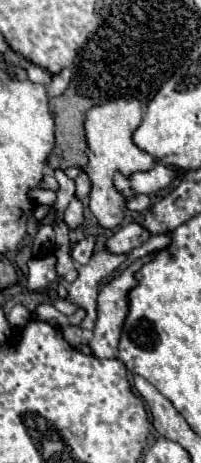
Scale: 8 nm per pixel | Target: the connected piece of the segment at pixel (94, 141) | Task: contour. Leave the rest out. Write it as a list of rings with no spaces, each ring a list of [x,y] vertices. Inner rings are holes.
[[[117,99],[115,103],[105,103],[99,107],[93,107],[87,113],[85,119],[85,133],[87,133],[87,143],[89,143],[89,165],[87,165],[87,175],[91,181],[91,213],[97,217],[99,225],[103,229],[115,229],[121,225],[125,219],[127,211],[127,197],[117,191],[113,177],[115,173],[121,173],[125,177],[131,177],[137,171],[149,171],[155,165],[155,159],[141,151],[133,143],[133,133],[141,123],[143,115],[143,105],[137,99]]]

